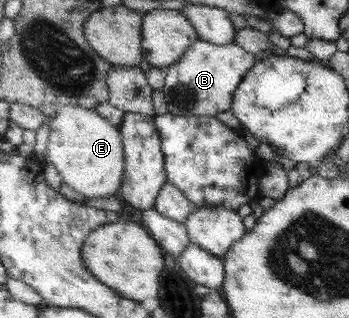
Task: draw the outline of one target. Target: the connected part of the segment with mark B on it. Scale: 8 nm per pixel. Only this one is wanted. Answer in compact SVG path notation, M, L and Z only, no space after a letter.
M199 41L193 45L184 57L166 70L164 97L167 109L173 115L213 116L231 110L235 90L238 89L247 73L256 64L257 59L243 47L236 45L214 45Z

